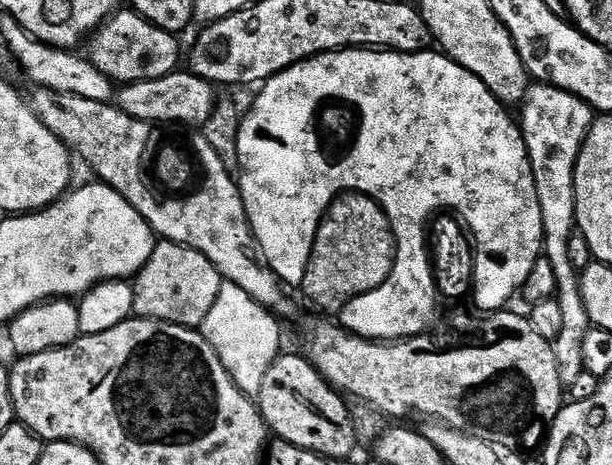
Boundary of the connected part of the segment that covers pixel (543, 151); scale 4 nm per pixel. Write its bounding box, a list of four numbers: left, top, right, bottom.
[520,84,596,384]

